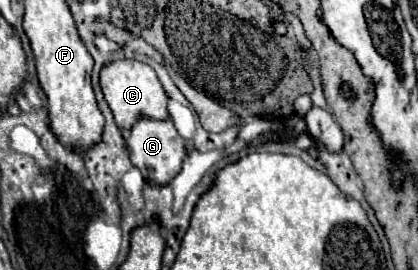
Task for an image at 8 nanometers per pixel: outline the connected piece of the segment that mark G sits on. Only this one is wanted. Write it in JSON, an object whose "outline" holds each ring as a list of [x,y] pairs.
{"outline":[[[140,119],[130,133],[126,135],[126,145],[132,153],[132,163],[140,169],[140,173],[154,185],[168,185],[182,169],[184,157],[190,149],[196,149],[194,145],[188,145],[186,139],[180,137],[174,123],[168,121],[152,121],[152,119]]]}

